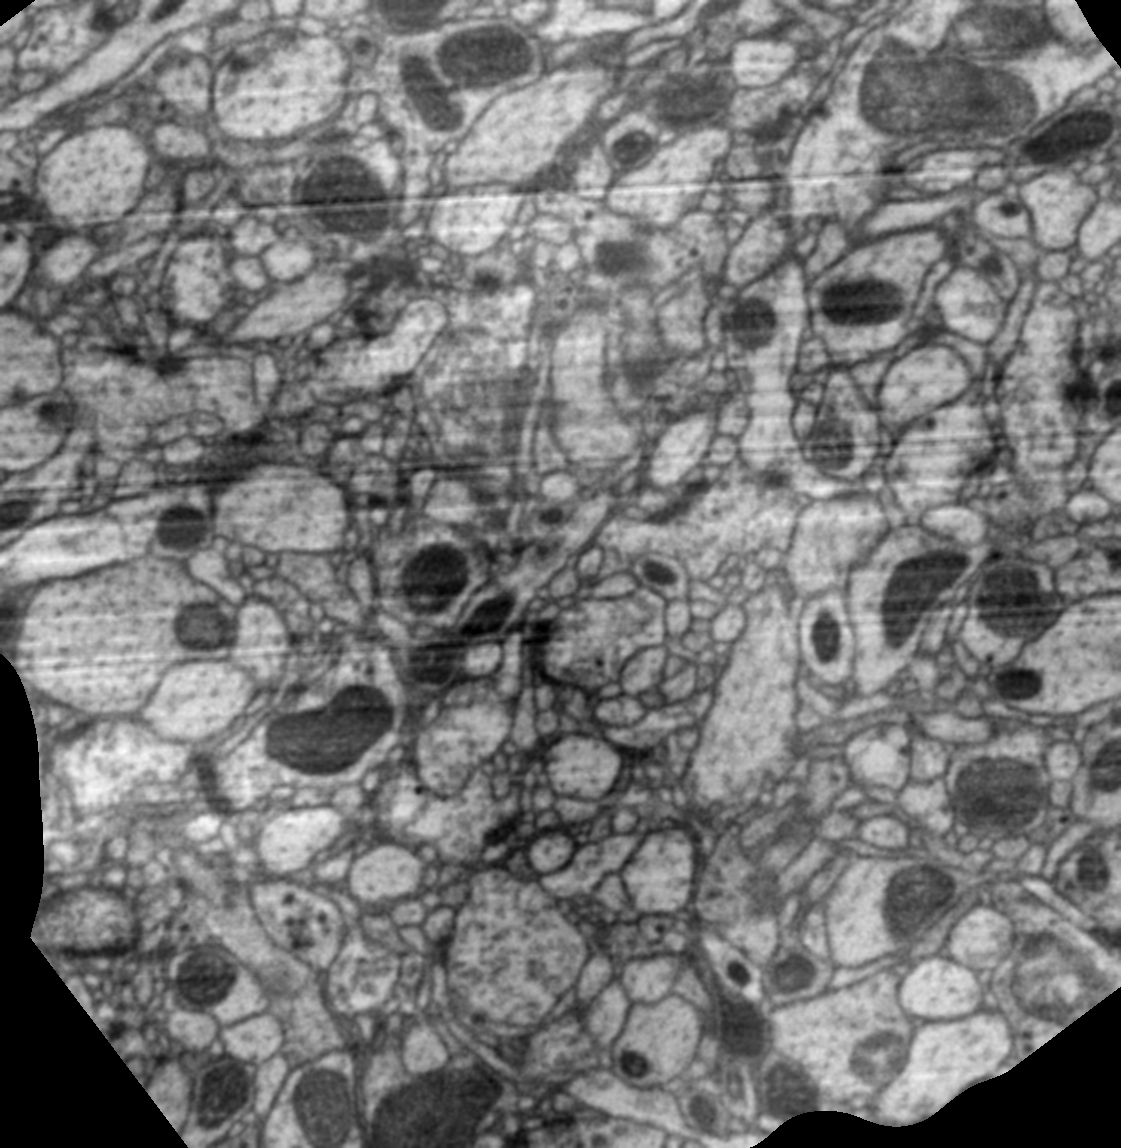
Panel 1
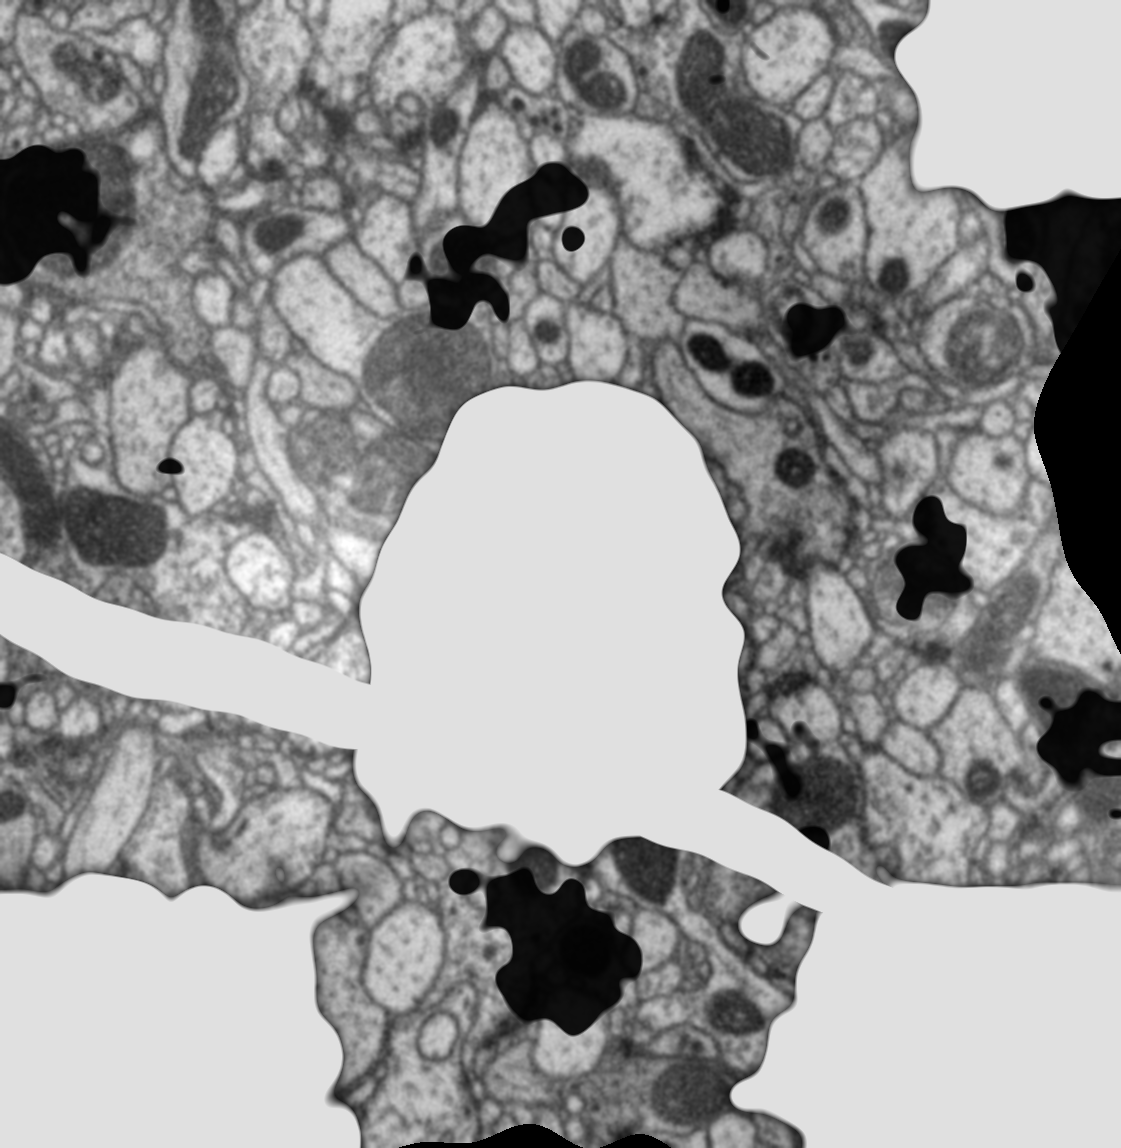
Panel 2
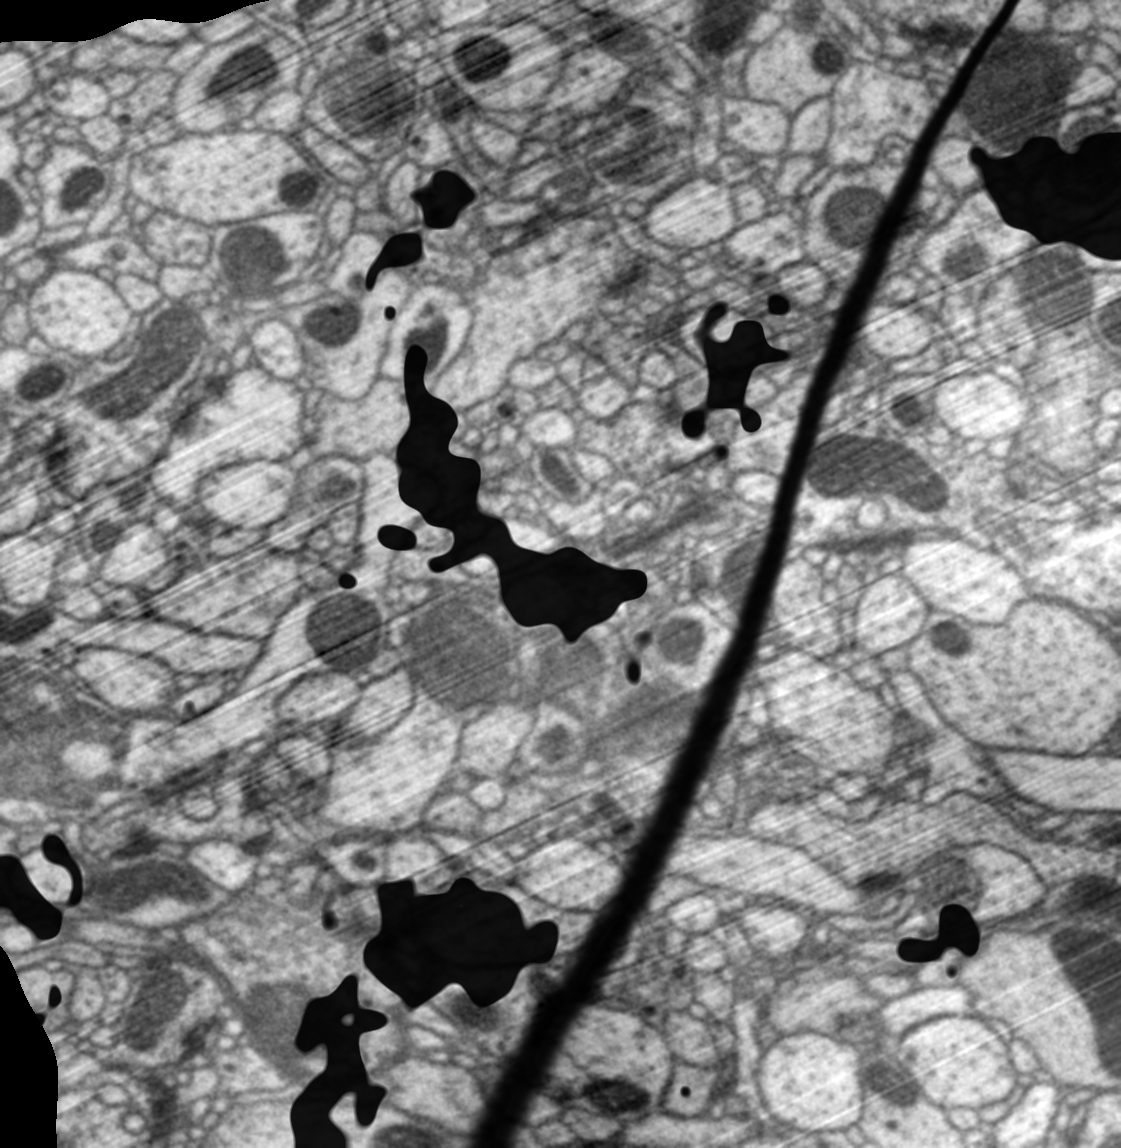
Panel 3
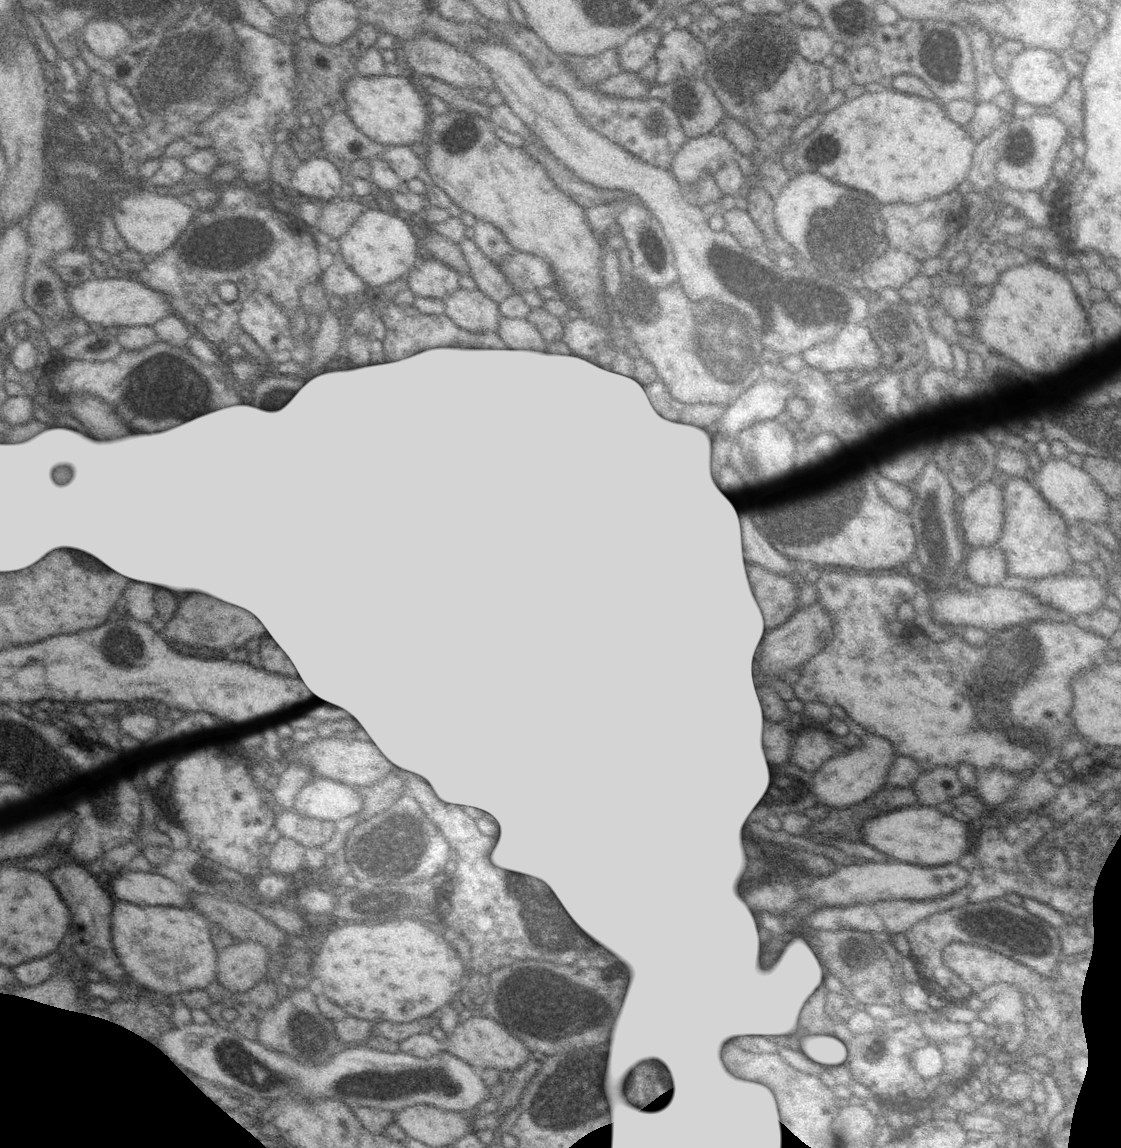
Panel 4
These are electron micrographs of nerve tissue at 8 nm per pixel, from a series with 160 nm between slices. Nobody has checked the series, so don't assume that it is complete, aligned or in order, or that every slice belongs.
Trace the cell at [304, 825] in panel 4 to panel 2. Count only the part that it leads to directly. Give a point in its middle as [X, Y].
[42, 712]

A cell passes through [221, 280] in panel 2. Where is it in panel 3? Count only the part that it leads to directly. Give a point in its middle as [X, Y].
[412, 859]

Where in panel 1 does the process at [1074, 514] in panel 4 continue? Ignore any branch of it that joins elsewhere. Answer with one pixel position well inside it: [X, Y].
[1105, 225]

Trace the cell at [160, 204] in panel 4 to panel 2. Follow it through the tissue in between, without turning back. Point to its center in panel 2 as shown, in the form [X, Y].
[654, 940]

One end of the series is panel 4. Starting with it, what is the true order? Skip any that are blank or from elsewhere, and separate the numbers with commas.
4, 1, 3, 2

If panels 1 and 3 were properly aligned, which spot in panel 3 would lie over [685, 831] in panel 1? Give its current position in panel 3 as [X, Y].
[668, 228]

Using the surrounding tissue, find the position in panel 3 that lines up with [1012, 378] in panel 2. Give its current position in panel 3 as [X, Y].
[395, 65]

